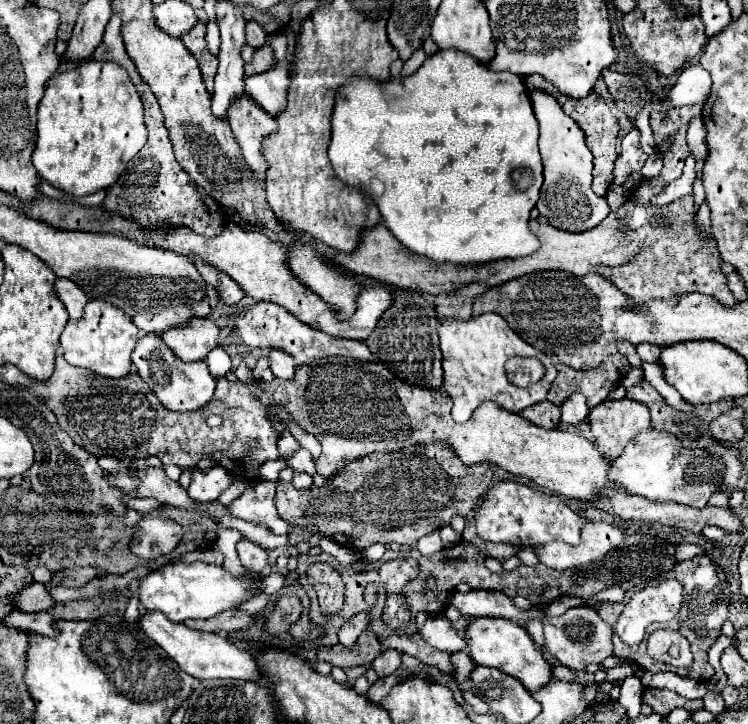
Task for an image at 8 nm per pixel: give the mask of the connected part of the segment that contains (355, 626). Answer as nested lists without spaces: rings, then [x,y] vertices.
[[[360,613],[360,615],[352,617],[350,621],[346,621],[346,623],[342,625],[340,633],[338,633],[340,645],[344,645],[344,647],[347,648],[352,647],[352,645],[356,643],[358,635],[364,631],[366,623],[368,623],[368,613]]]

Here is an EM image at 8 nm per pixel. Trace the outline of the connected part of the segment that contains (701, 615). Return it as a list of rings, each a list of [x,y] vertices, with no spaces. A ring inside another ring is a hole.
[[[706,555],[692,557],[688,561],[678,563],[674,569],[674,579],[680,581],[684,587],[684,593],[682,593],[684,601],[676,615],[678,617],[678,633],[690,641],[692,653],[698,651],[698,655],[694,657],[694,665],[688,669],[688,675],[706,683],[714,673],[714,669],[708,663],[706,651],[710,649],[710,645],[716,643],[718,635],[722,633],[722,625],[728,619],[728,605],[730,605],[728,581],[726,581],[724,571],[716,563],[712,563]],[[700,631],[702,631],[702,635],[700,635]],[[702,647],[708,647],[708,649],[702,649]]]

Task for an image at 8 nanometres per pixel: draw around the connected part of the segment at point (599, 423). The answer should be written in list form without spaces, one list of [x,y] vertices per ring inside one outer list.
[[[628,397],[598,403],[590,409],[588,421],[594,433],[594,443],[610,459],[616,459],[632,437],[652,427],[648,407]]]

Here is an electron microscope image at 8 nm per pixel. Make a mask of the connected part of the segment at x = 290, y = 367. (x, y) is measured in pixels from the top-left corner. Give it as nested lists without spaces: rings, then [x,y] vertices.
[[[272,349],[270,355],[268,355],[268,361],[270,361],[270,369],[276,377],[282,377],[282,379],[292,379],[294,375],[294,367],[296,367],[296,361],[292,361],[292,357],[280,349]]]

